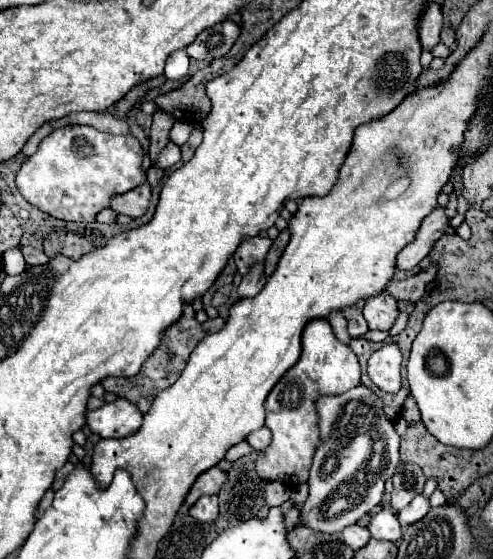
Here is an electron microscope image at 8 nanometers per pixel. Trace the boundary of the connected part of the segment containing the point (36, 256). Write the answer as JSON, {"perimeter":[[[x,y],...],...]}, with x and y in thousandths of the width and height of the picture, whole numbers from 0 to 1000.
{"perimeter":[[[43,440],[43,451],[47,451],[55,472],[91,472],[99,465],[87,447],[75,447],[67,440]]]}

